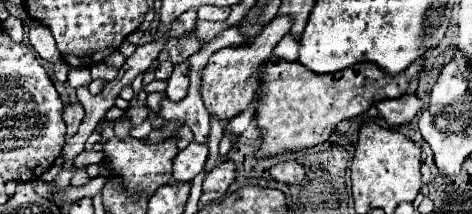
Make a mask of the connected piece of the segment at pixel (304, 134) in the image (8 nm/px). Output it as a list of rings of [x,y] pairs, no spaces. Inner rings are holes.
[[[271,56],[261,68],[263,98],[257,106],[257,122],[263,130],[263,144],[257,152],[257,158],[283,154],[285,150],[295,152],[325,142],[341,120],[359,116],[377,100],[403,96],[409,90],[411,80],[421,76],[423,66],[425,58],[417,58],[407,70],[391,76],[373,62],[359,62],[351,70],[347,68],[333,74],[317,74],[299,62]]]

